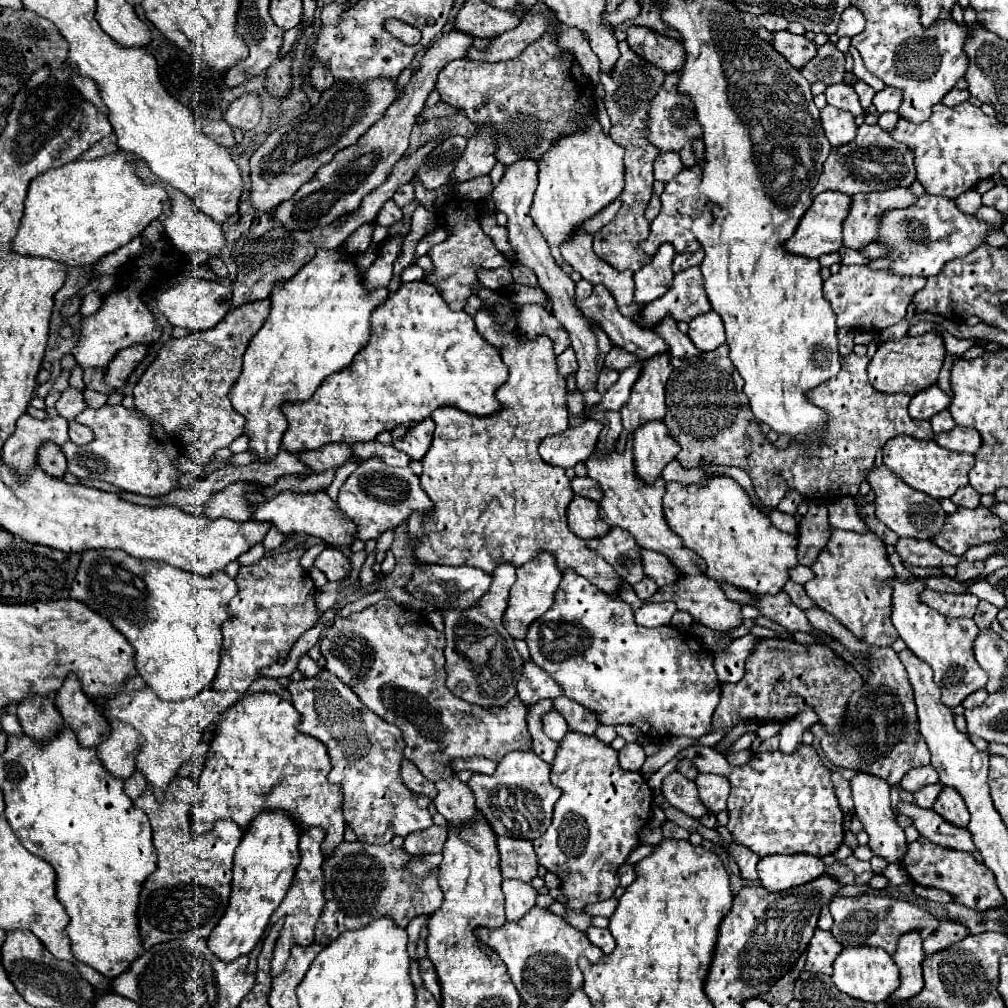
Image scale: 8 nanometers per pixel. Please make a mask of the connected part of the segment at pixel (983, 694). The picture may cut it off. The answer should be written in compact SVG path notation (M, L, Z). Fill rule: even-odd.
M977 690L973 694L969 694L965 700L963 700L963 708L975 708L975 706L981 706L987 698L987 690Z

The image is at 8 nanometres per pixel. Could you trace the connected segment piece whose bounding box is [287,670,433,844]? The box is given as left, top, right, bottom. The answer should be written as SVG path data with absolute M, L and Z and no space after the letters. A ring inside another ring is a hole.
M321 670L315 678L291 682L287 686L289 694L293 696L293 706L301 714L301 722L297 730L301 734L309 734L323 742L327 746L333 770L329 774L329 782L335 782L341 786L343 792L343 812L349 828L359 836L359 842L367 844L387 844L393 840L393 836L407 836L413 830L423 830L433 824L429 814L431 800L425 796L417 796L401 784L401 760L403 760L403 748L405 742L401 738L401 730L397 730L393 724L387 724L377 714L367 710L357 694L345 686L337 676L333 676L329 670Z

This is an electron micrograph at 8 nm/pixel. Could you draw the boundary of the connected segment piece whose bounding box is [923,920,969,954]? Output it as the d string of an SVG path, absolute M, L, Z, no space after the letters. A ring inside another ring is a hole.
M941 920L937 930L923 942L925 954L935 954L935 952L951 946L953 942L963 940L967 934L969 934L969 928L965 928L963 924L953 922L953 920Z

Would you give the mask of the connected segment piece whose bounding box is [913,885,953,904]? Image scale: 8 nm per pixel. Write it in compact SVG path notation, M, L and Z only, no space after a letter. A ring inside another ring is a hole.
M915 885L913 893L919 897L925 898L927 900L932 900L941 904L947 904L953 901L953 897L948 892L936 888Z

